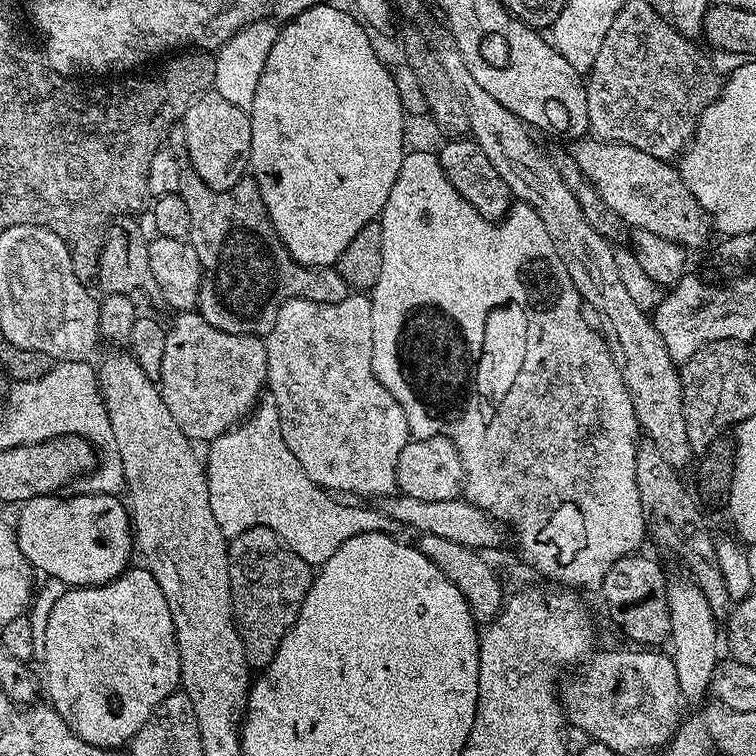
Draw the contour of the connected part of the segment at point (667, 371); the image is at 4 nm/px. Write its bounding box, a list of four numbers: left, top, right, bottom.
[434,36,694,470]

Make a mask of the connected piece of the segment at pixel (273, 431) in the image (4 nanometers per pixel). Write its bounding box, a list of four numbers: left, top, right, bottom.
[206,398,406,566]

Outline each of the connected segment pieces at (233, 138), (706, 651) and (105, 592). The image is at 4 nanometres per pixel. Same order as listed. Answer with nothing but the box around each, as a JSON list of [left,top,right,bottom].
[[182,90,252,192],[668,578,718,697],[42,566,180,749]]

